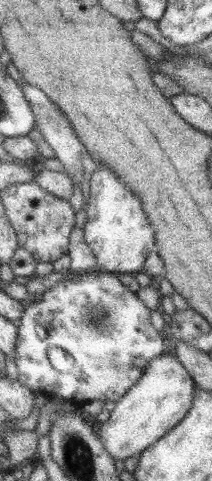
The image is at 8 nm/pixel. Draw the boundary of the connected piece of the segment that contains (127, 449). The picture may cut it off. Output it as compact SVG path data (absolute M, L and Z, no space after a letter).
M162 354L152 359L142 371L136 385L132 385L114 404L106 421L99 424L97 434L102 440L104 450L114 461L124 461L132 456L140 454L145 448L154 444L161 436L164 436L172 427L176 426L184 418L188 409L192 406L196 386L186 369L175 359L175 356Z

